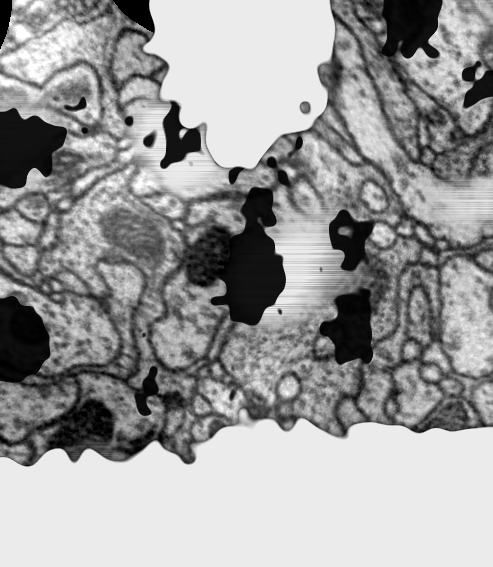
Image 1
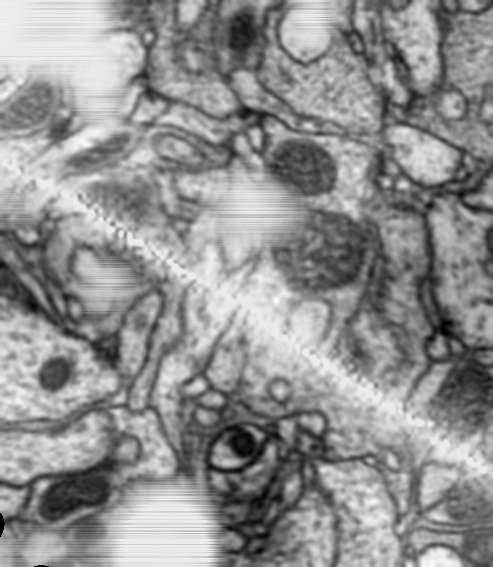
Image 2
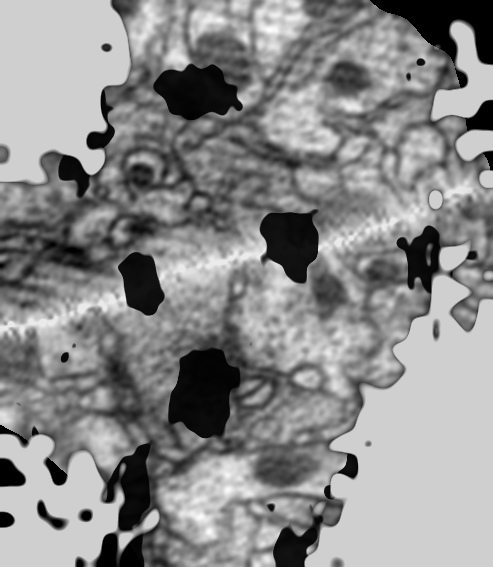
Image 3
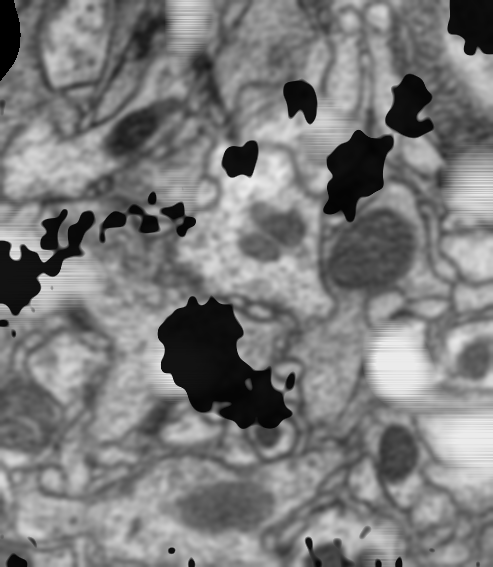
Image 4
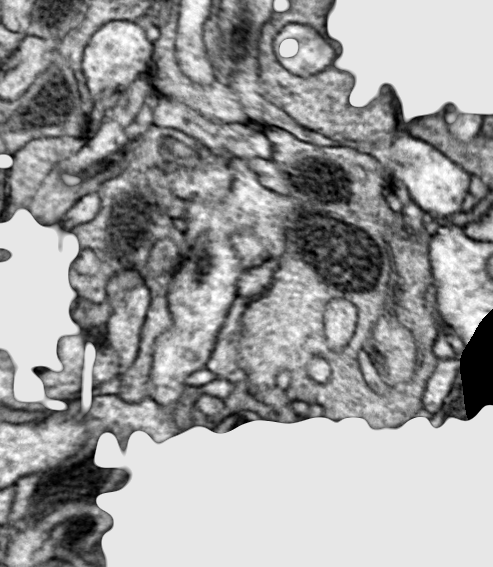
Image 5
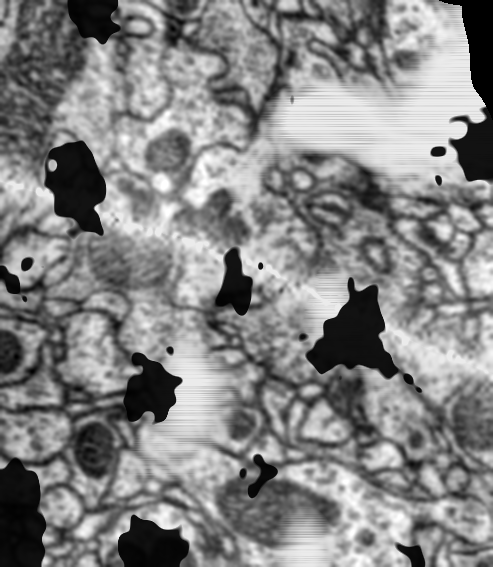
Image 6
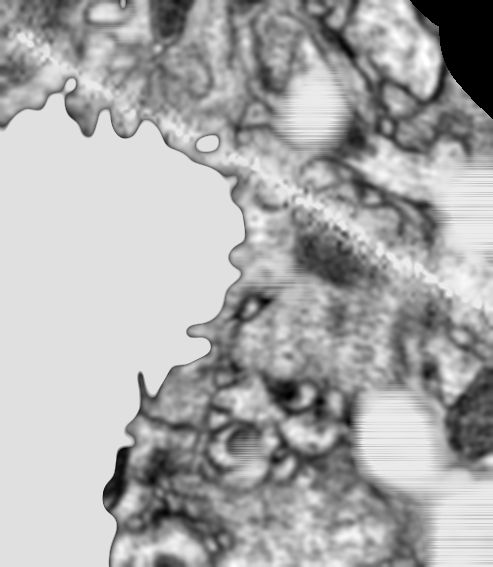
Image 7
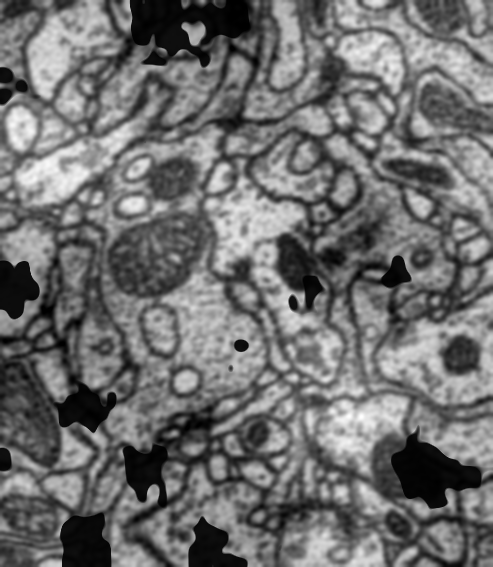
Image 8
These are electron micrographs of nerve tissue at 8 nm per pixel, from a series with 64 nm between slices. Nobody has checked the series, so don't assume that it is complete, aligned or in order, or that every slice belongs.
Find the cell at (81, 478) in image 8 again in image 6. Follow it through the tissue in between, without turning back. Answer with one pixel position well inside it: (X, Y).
(458, 478)

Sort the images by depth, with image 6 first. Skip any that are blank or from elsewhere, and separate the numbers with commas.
6, 4, 3, 7, 1, 8, 5, 2

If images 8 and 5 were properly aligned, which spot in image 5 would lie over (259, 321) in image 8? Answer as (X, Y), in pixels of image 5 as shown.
(240, 313)

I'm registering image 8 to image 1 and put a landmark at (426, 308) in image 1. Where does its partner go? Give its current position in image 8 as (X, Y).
(63, 275)

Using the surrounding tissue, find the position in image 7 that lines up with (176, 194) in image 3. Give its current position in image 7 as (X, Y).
(232, 398)

